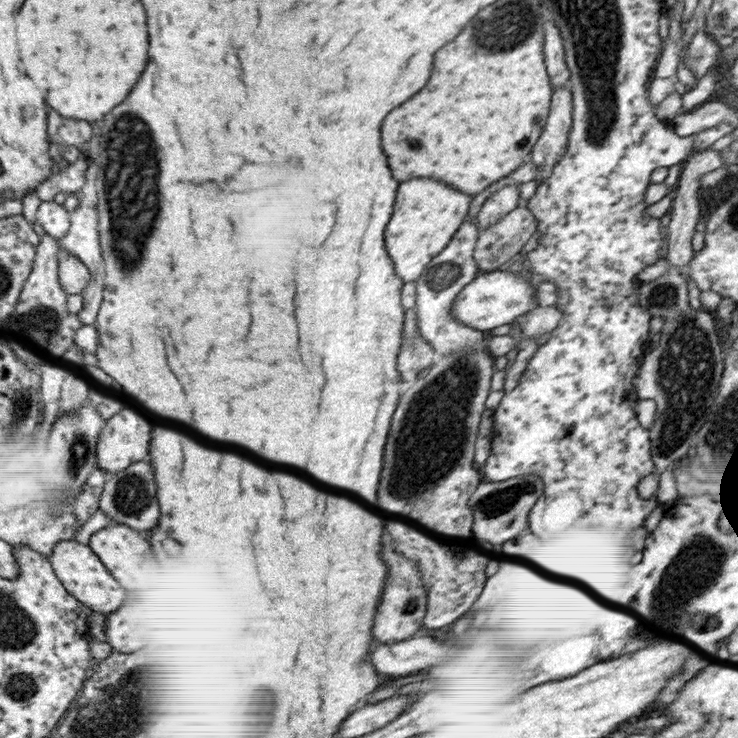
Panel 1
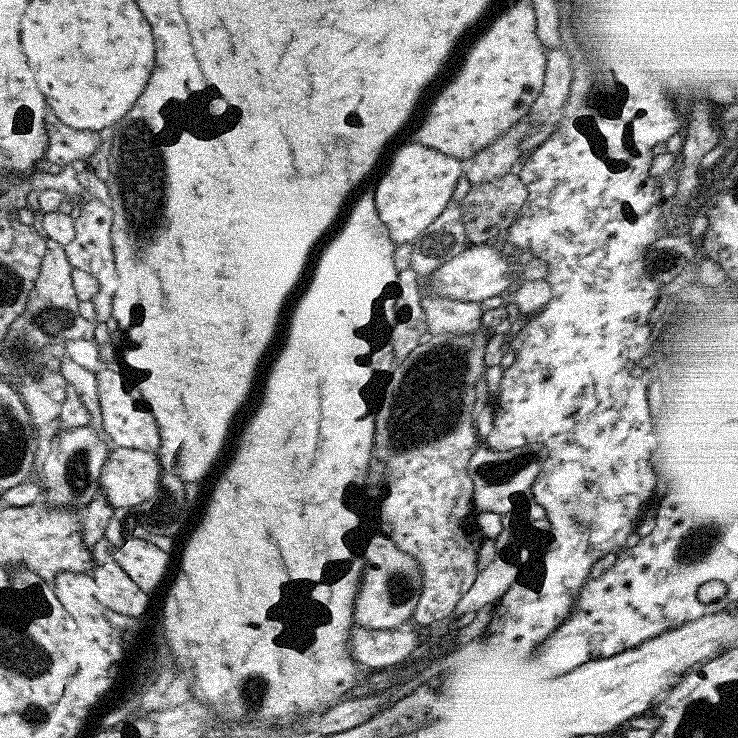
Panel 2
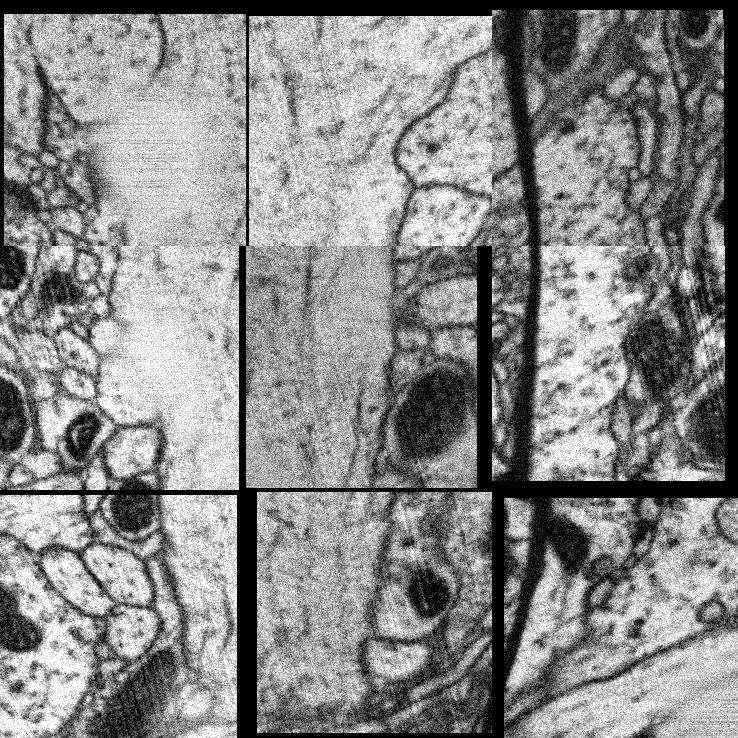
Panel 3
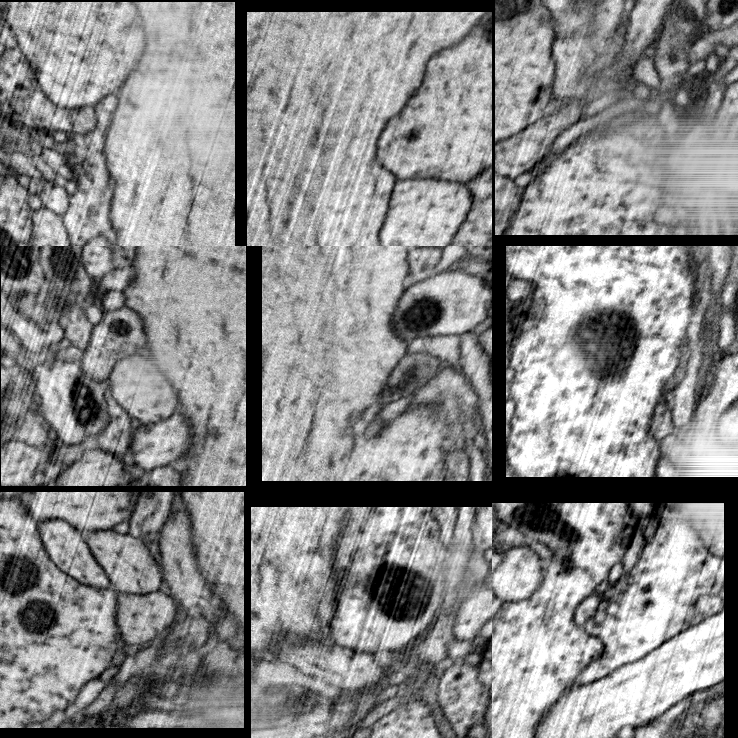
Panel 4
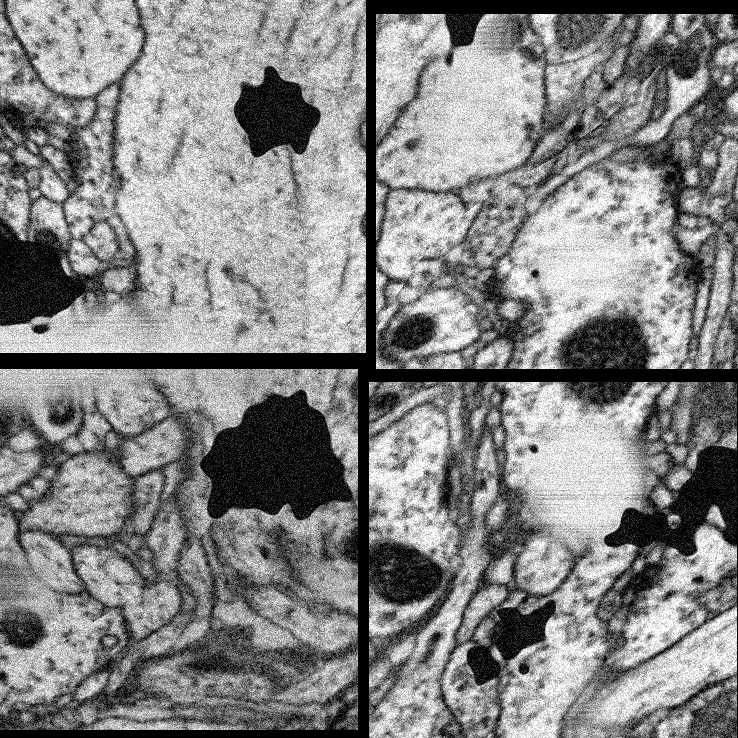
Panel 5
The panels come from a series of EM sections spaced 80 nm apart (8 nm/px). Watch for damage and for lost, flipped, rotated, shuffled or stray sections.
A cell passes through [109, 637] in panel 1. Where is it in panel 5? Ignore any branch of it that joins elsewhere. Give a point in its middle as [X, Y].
[146, 608]

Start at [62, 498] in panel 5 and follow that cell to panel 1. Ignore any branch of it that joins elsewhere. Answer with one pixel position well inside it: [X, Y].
[19, 512]

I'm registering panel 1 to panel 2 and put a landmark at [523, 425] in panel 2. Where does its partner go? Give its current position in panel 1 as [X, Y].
[518, 454]

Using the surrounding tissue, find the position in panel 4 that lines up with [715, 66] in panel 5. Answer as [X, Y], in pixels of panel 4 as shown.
[700, 52]

